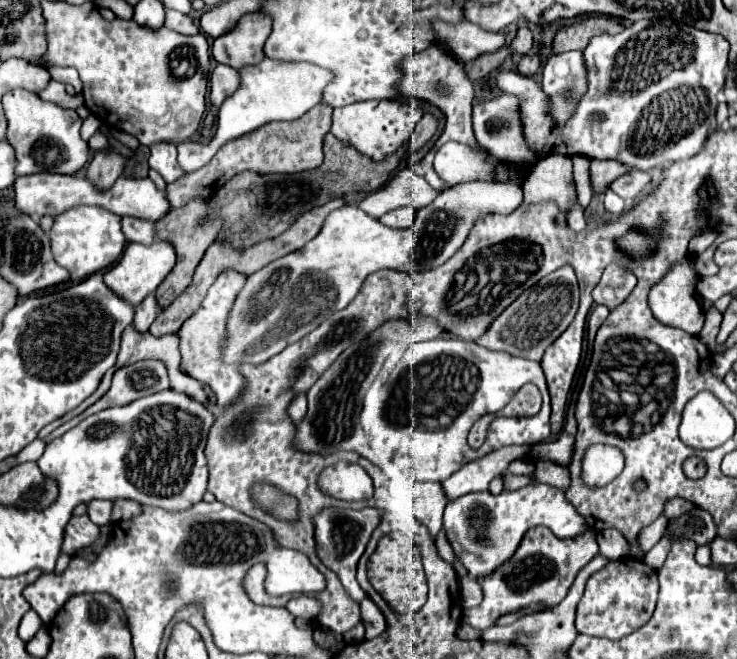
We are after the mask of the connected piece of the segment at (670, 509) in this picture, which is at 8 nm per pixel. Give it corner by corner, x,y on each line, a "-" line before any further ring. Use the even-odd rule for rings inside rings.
672,499
672,501
666,503
664,517
668,517
668,519
676,519
676,517
688,513
688,509
692,509
692,507
694,507
694,505
688,503
688,501
684,501
684,499

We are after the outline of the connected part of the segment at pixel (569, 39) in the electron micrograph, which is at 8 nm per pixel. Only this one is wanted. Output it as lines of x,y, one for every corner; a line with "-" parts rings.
598,15
582,17
556,33
552,49
554,49
554,53
574,51
574,49
582,51
594,35
620,33
622,29
624,29
624,23
618,19
612,19
612,17
598,17

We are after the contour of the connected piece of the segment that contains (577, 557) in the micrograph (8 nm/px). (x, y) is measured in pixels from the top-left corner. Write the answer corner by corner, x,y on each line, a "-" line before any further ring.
534,527
526,533
514,557
510,557
506,565
478,579
484,599
476,609
468,609
464,613
464,621
474,629
482,631
486,627
492,627
498,621
498,617
522,611
532,603
542,603
546,609
550,609
566,597
578,571
586,563
590,563
596,555
598,555
598,543
592,531
584,531
572,539
558,539
550,529

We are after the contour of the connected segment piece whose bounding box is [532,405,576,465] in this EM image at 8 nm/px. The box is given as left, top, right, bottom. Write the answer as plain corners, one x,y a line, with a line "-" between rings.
570,405
566,411
566,423
562,427
562,433
546,445
534,445
532,447
532,457
542,457
542,459
550,459
558,465
568,465
570,455
572,455
572,445
574,445
574,437
576,437
576,419
574,419
574,407

